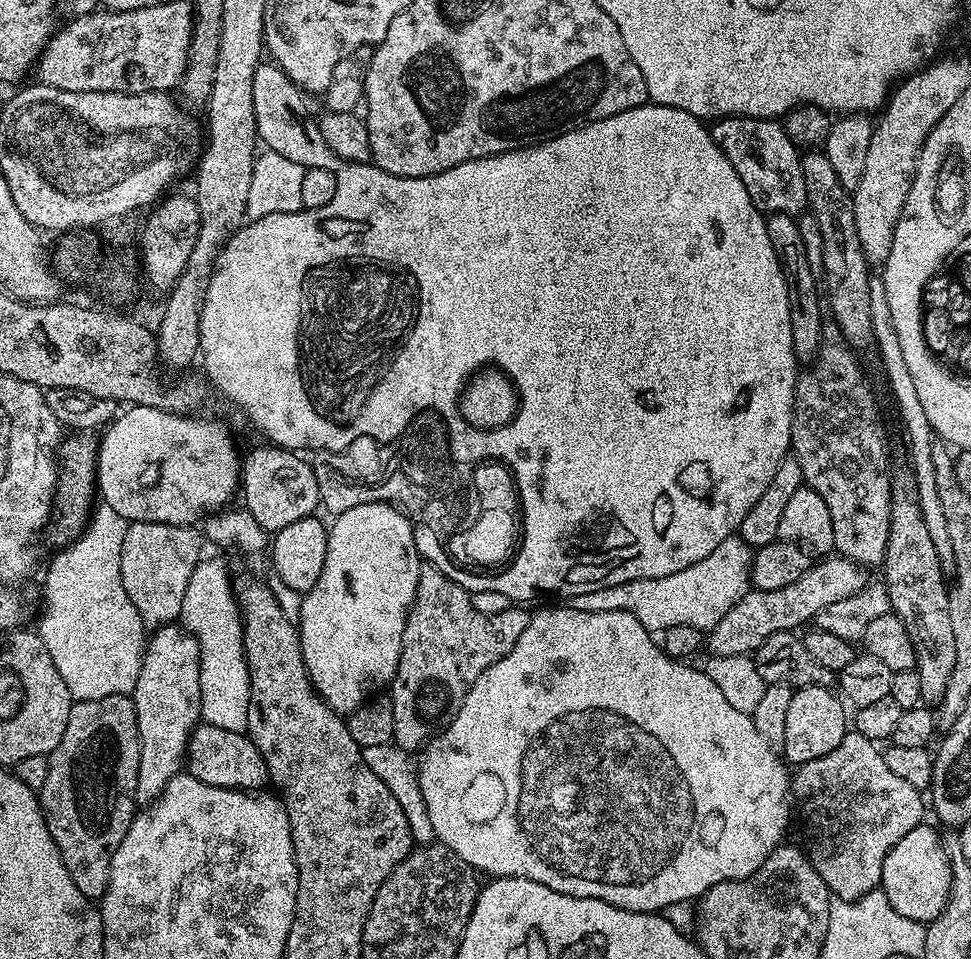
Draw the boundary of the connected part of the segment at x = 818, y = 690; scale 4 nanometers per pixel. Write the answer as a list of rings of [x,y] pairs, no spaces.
[[[811,684],[805,688],[796,688],[790,698],[790,707],[786,713],[786,734],[782,745],[782,756],[789,765],[799,766],[830,754],[838,742],[850,731],[850,716],[844,713],[846,704],[832,688],[820,684]]]

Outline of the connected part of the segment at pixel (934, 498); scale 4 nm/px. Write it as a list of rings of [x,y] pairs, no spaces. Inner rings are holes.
[[[880,274],[873,275],[870,279],[870,318],[874,346],[876,350],[880,350],[880,360],[884,363],[884,376],[888,379],[893,398],[896,399],[896,408],[900,411],[901,422],[904,423],[904,432],[908,435],[908,452],[912,455],[910,475],[916,482],[916,501],[920,504],[920,513],[926,522],[926,530],[930,530],[930,538],[934,538],[934,550],[938,550],[938,558],[945,570],[948,570],[955,562],[954,545],[950,540],[949,527],[946,526],[941,499],[938,498],[938,487],[934,480],[934,461],[931,458],[938,437],[932,431],[930,418],[926,418],[926,410],[922,410],[922,402],[918,402],[918,394],[914,394],[914,382],[910,382],[910,370],[906,370],[902,362],[902,350],[898,347],[894,322],[890,318],[890,305],[886,302],[886,286],[883,275]]]

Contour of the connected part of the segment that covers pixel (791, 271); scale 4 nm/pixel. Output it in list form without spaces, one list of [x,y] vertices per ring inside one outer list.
[[[777,212],[771,213],[767,221],[770,246],[774,246],[774,254],[786,278],[786,290],[790,298],[790,330],[794,354],[801,365],[808,366],[820,352],[820,343],[824,337],[826,323],[826,312],[822,307],[822,292],[818,287],[818,276],[810,270],[810,261],[806,258],[806,242],[802,242],[802,230],[799,223],[793,217]]]

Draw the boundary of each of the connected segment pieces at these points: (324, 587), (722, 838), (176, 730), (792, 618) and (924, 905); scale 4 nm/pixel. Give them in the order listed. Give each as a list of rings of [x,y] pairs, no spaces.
[[[383,500],[378,502],[366,502],[362,506],[354,506],[354,510],[335,513],[328,529],[328,545],[326,546],[326,566],[322,566],[322,578],[318,578],[316,585],[309,592],[303,593],[304,601],[300,611],[300,623],[298,631],[300,633],[300,649],[304,665],[308,671],[308,677],[312,679],[312,684],[316,687],[316,693],[329,704],[334,711],[347,714],[352,712],[359,704],[365,700],[375,697],[381,690],[387,689],[391,685],[398,658],[402,650],[402,630],[406,626],[406,618],[410,606],[414,602],[414,594],[418,590],[418,574],[422,567],[420,559],[420,548],[418,547],[418,536],[412,532],[412,521],[400,511],[394,504],[389,504]]]
[[[564,606],[564,608],[544,608],[541,612],[536,613],[533,611],[528,617],[526,630],[522,630],[522,638],[518,638],[518,642],[514,642],[514,650],[510,650],[510,654],[506,654],[506,658],[494,662],[494,666],[490,666],[486,670],[482,670],[482,674],[478,674],[478,682],[474,682],[474,686],[470,686],[470,690],[464,701],[461,702],[460,709],[456,711],[455,716],[443,725],[442,730],[437,731],[427,744],[423,745],[422,751],[419,753],[416,777],[418,786],[422,790],[422,798],[426,802],[426,810],[430,814],[430,822],[434,826],[436,840],[450,850],[454,850],[454,854],[458,854],[458,858],[465,860],[471,868],[476,869],[477,873],[489,872],[487,875],[492,878],[501,876],[530,878],[530,882],[542,882],[542,886],[550,886],[550,890],[558,890],[564,896],[598,898],[602,902],[610,902],[614,906],[625,908],[631,912],[659,913],[661,910],[669,908],[674,902],[683,900],[696,902],[706,890],[718,886],[718,882],[745,880],[750,874],[754,874],[758,870],[758,866],[762,866],[762,862],[766,862],[769,854],[785,843],[787,837],[784,835],[788,832],[788,808],[790,812],[789,765],[782,759],[781,753],[773,745],[768,744],[766,738],[762,738],[762,734],[758,734],[758,726],[754,726],[751,715],[742,710],[734,710],[734,706],[730,706],[730,702],[726,702],[722,690],[718,690],[718,686],[714,686],[714,682],[710,682],[707,671],[700,669],[699,672],[698,669],[691,668],[688,662],[671,658],[657,641],[655,644],[652,640],[655,640],[653,633],[648,632],[646,626],[642,626],[642,622],[638,622],[638,618],[634,618],[634,614],[630,614],[626,610],[587,612]]]
[[[173,622],[151,633],[142,658],[142,670],[138,670],[138,682],[131,697],[138,718],[140,739],[136,803],[147,806],[160,797],[170,778],[181,775],[186,764],[188,740],[202,720],[200,647],[187,628]]]
[[[836,554],[824,558],[821,564],[813,563],[798,578],[798,582],[790,582],[790,586],[782,586],[782,590],[766,590],[757,592],[749,590],[734,607],[728,611],[726,618],[710,629],[706,636],[706,648],[712,656],[746,656],[754,654],[762,642],[770,634],[791,632],[805,627],[804,623],[815,621],[818,610],[842,602],[842,598],[854,598],[858,590],[866,583],[865,569],[852,560],[846,560]]]
[[[922,822],[886,854],[886,862],[882,866],[882,878],[880,879],[880,888],[886,894],[890,906],[898,910],[898,914],[903,914],[906,918],[914,918],[922,925],[929,925],[934,918],[938,918],[944,912],[948,905],[948,895],[952,893],[952,861],[948,858],[948,851],[944,848],[944,841],[941,833],[935,832],[928,825],[928,822]]]

